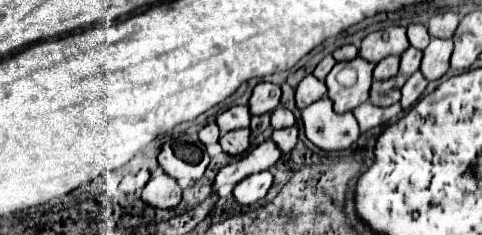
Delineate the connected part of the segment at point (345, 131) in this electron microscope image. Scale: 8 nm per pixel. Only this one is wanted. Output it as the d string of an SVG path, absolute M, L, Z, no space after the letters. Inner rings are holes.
M327 96L301 112L307 138L321 150L345 150L359 138L359 124L351 112L337 114Z

